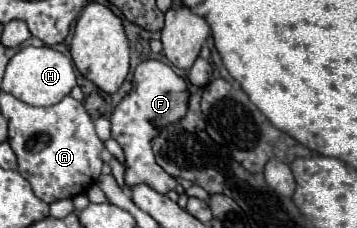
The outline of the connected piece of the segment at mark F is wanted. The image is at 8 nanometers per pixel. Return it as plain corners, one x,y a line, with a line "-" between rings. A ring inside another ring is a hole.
149,59
141,61
133,73
133,87
127,97
119,101
115,111
109,115
111,137
123,147
125,153
125,189
133,189
139,183
149,185
161,195
167,195
177,187
177,179
171,177
161,165
157,165
153,155
153,139
159,137
163,125
175,125
181,121
189,107
189,89
183,77
179,77
167,63

